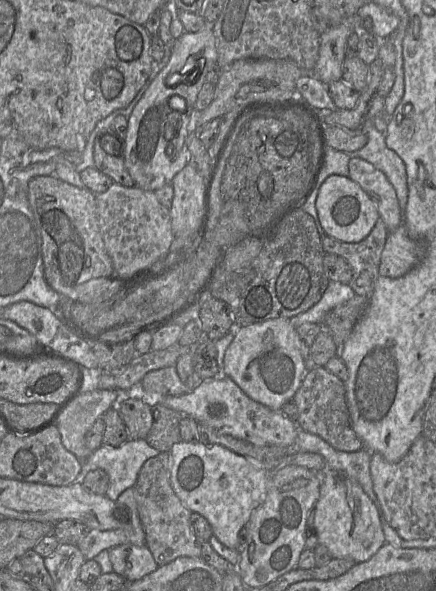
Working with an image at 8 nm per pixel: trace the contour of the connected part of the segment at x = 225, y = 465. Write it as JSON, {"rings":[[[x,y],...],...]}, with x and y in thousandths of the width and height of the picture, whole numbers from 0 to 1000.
{"rings":[[[413,746],[397,751],[388,765],[394,775],[390,814],[406,841],[440,868],[463,871],[479,883],[489,905],[511,922],[550,932],[548,900],[603,849],[617,799],[498,751]]]}

